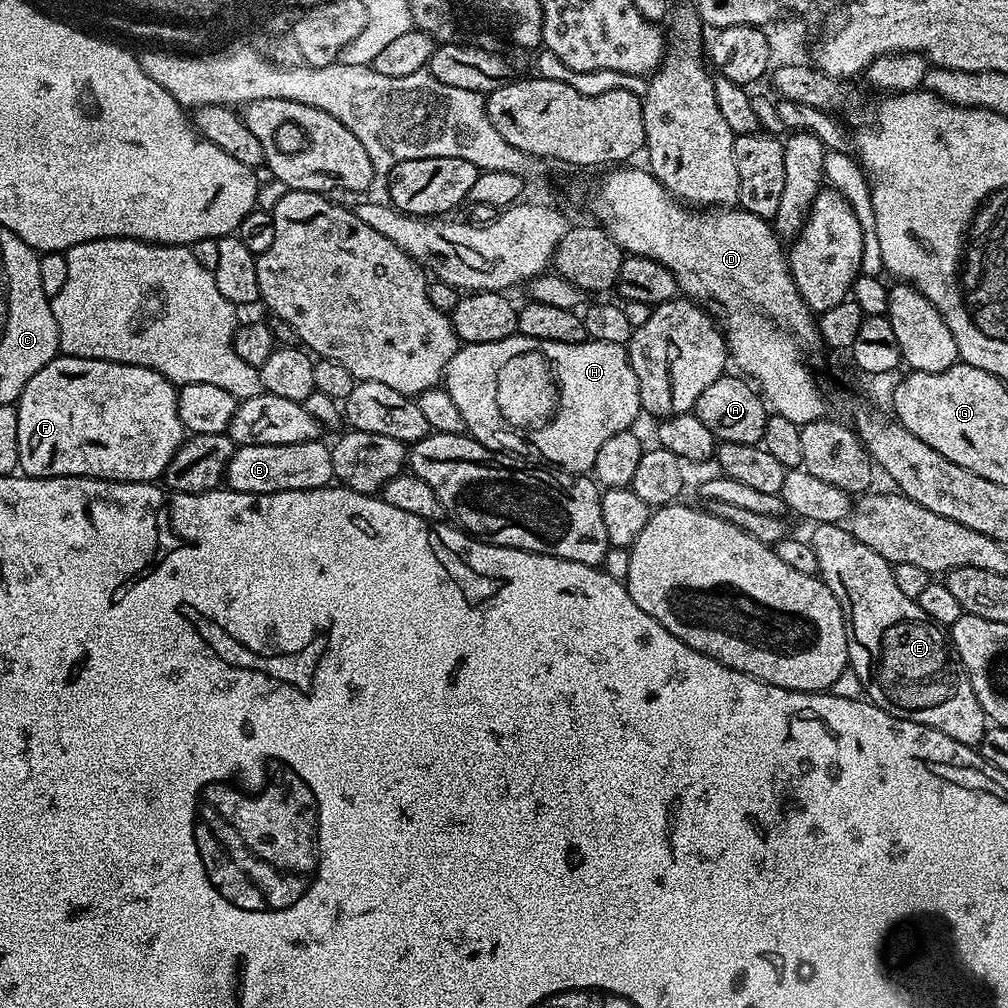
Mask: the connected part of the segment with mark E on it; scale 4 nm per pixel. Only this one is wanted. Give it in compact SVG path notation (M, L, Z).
M843 523L818 524L811 530L810 543L818 558L818 575L826 586L830 586L830 594L838 598L844 611L844 622L848 626L848 662L854 674L862 678L864 696L882 710L903 720L930 726L954 738L954 742L979 745L986 717L945 629L935 624L916 600L902 594L901 588L894 583L892 565L888 560L882 558L882 554L874 554L870 546L858 542Z

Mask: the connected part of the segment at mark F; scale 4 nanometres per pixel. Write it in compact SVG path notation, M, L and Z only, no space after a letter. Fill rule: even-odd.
M57 354L22 390L16 401L18 418L18 468L25 476L92 476L95 480L156 482L170 458L184 443L186 429L178 418L178 388L146 366L119 364Z

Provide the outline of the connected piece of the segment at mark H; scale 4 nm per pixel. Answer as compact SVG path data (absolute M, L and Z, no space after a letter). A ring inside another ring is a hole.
M513 334L502 338L498 342L486 342L485 344L464 344L457 347L454 358L444 371L442 387L454 398L454 406L462 413L467 435L476 440L482 446L491 448L494 452L508 454L524 454L529 448L532 452L537 452L541 461L555 466L557 469L573 474L588 474L592 472L594 462L598 458L598 450L602 450L602 445L606 438L610 438L615 432L627 432L633 427L636 415L641 415L640 391L638 390L638 378L634 378L634 370L628 361L628 349L623 344L614 342L598 342L597 340L586 339L581 344L567 344L566 342L554 342L553 340L539 340L538 338L526 338L519 334Z

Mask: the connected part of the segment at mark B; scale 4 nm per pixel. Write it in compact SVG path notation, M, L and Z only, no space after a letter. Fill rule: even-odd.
M317 438L307 440L301 444L279 444L278 446L258 446L257 444L241 444L237 447L236 453L230 458L230 466L226 477L226 484L231 491L241 492L242 494L274 494L275 492L285 492L286 490L310 490L311 488L327 488L333 483L334 477L332 474L332 449L326 443L323 444L323 439Z

